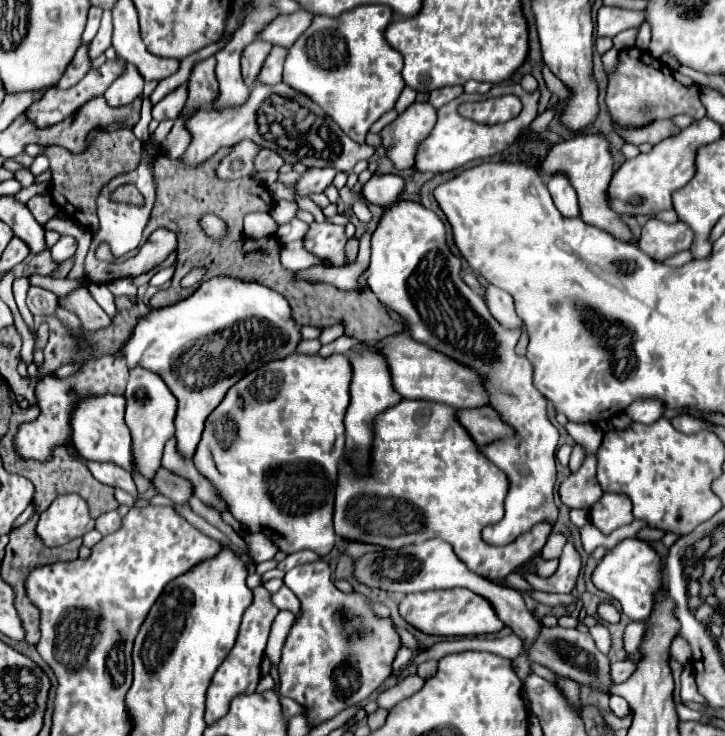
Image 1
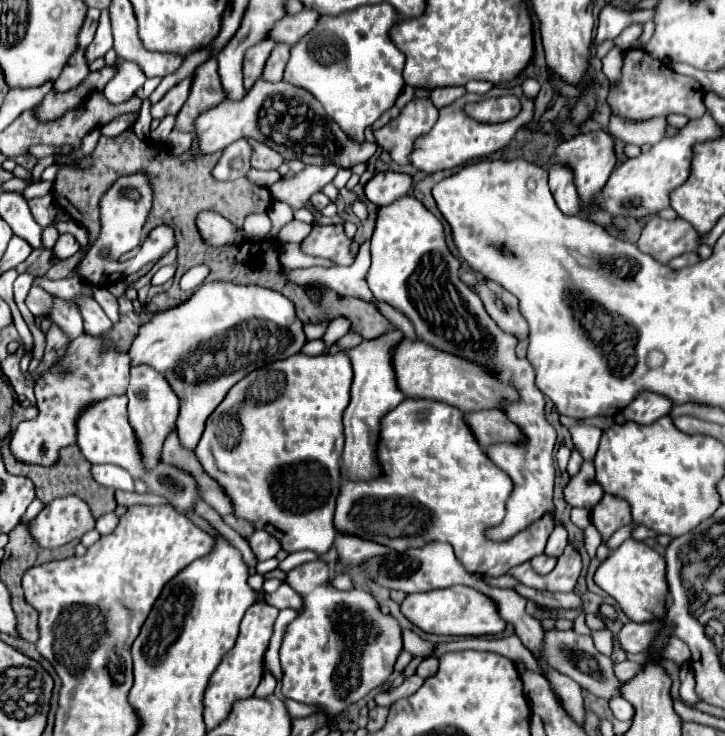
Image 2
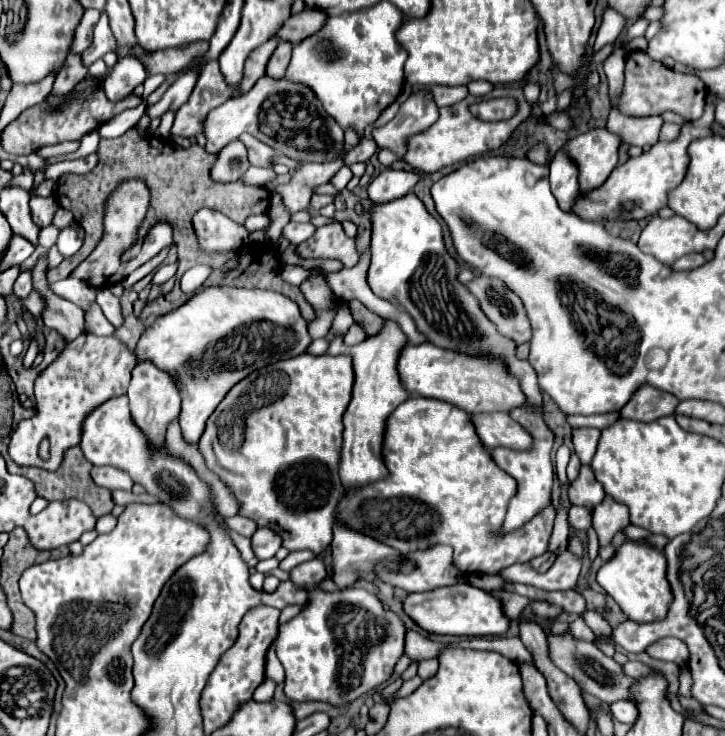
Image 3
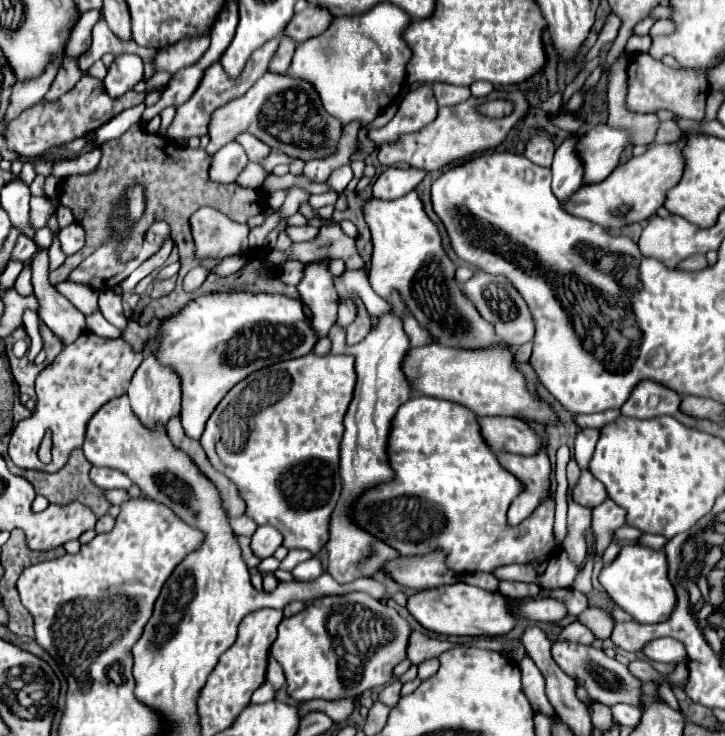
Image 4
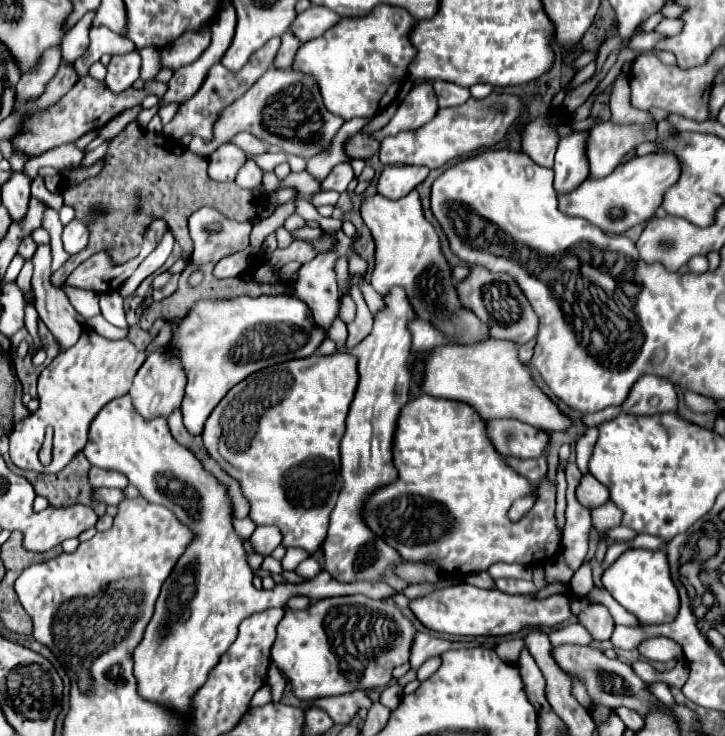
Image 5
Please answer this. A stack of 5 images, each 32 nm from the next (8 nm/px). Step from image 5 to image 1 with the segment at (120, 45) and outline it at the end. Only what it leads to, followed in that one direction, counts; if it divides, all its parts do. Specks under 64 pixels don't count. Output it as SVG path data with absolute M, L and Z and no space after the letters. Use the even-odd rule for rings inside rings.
M104 12L100 28L98 28L98 34L90 42L90 50L88 50L90 60L94 60L96 56L104 54L110 46L112 46L112 18L110 18L110 12Z

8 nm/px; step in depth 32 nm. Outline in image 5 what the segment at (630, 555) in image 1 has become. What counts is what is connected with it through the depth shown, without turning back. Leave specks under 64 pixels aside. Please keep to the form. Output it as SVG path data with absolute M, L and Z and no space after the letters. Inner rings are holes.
M626 550L610 568L602 574L604 588L616 596L616 600L642 624L668 624L676 618L676 612L680 610L680 596L672 582L666 550Z

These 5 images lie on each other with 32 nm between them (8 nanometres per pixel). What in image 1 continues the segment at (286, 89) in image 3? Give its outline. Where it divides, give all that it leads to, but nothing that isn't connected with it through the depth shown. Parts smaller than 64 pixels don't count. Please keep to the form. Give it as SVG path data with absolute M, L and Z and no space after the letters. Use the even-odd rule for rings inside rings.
M256 82L250 98L240 108L204 108L190 118L186 128L192 134L192 144L182 160L188 166L198 166L220 148L228 148L244 138L278 152L284 162L302 162L316 168L332 166L342 172L352 172L356 162L368 160L374 154L374 150L362 150L360 144L350 140L314 100L308 100L308 96L288 88L284 82L272 86Z

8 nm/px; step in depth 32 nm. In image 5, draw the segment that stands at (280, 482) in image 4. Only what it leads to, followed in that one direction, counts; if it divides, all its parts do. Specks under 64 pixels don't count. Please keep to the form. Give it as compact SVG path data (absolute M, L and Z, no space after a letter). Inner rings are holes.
M312 354L308 358L300 358L300 360L290 360L290 362L282 362L282 364L276 364L276 366L270 366L270 368L264 368L260 372L254 372L250 374L248 378L244 378L240 384L236 384L220 402L218 406L212 410L212 414L208 416L206 424L204 424L204 432L202 432L202 438L204 438L204 446L208 448L210 456L220 464L224 466L230 476L234 476L240 486L242 486L242 492L244 496L248 498L252 510L250 510L250 518L254 524L274 524L280 528L282 532L282 546L298 546L298 548L304 548L308 550L310 554L314 554L320 544L324 542L326 538L326 532L328 532L328 520L330 520L330 512L334 510L336 506L336 498L338 498L338 492L342 488L342 476L340 476L340 440L346 432L346 416L348 416L348 408L354 400L354 392L356 392L356 384L358 384L358 378L360 374L356 372L356 358L352 354L332 354L332 356L322 356L322 354Z

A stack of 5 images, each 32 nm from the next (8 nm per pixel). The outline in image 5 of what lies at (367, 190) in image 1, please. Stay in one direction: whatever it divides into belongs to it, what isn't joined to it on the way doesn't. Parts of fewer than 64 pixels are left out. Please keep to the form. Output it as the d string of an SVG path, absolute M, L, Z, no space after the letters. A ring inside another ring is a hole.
M386 166L378 178L378 192L386 198L402 198L414 190L426 176L430 168L424 166Z

